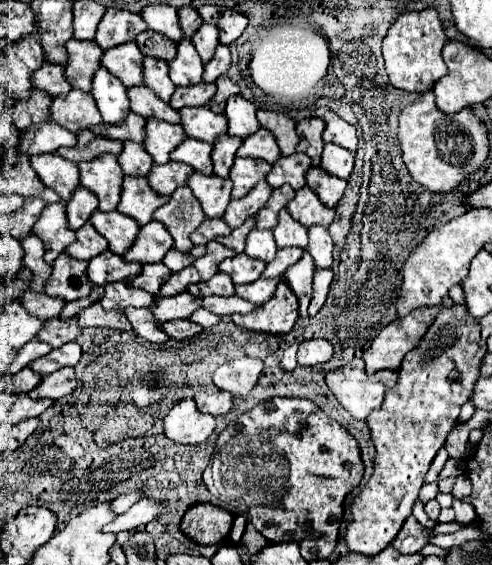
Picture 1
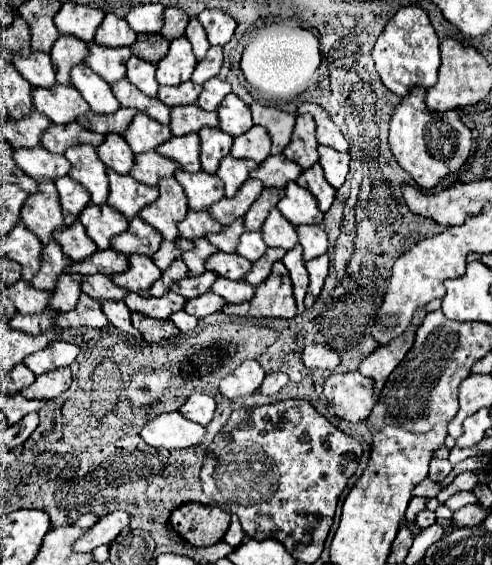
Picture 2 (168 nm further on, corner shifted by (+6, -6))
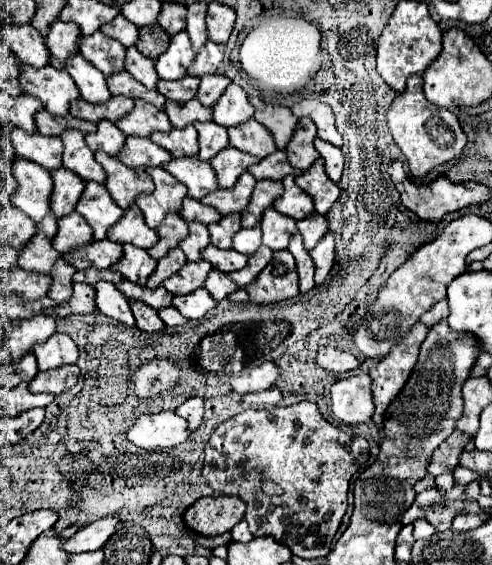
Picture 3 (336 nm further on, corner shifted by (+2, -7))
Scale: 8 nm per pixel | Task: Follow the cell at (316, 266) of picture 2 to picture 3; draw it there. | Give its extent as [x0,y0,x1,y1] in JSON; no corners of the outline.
[310,231,334,285]

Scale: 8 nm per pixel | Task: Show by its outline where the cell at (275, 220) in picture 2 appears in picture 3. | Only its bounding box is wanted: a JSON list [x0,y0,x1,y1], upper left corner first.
[260,207,298,251]

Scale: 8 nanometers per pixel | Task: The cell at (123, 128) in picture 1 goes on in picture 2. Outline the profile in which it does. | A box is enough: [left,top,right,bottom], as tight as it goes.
[76,108,138,134]

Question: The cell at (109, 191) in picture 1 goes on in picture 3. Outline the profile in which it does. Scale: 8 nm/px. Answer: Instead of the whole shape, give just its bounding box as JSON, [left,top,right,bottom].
[62,129,106,183]

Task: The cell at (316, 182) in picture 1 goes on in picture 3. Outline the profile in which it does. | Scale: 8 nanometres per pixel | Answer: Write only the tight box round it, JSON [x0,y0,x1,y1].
[294,159,340,215]

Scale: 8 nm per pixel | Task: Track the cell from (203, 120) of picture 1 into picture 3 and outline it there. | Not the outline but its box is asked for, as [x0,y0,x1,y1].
[166,99,212,127]

